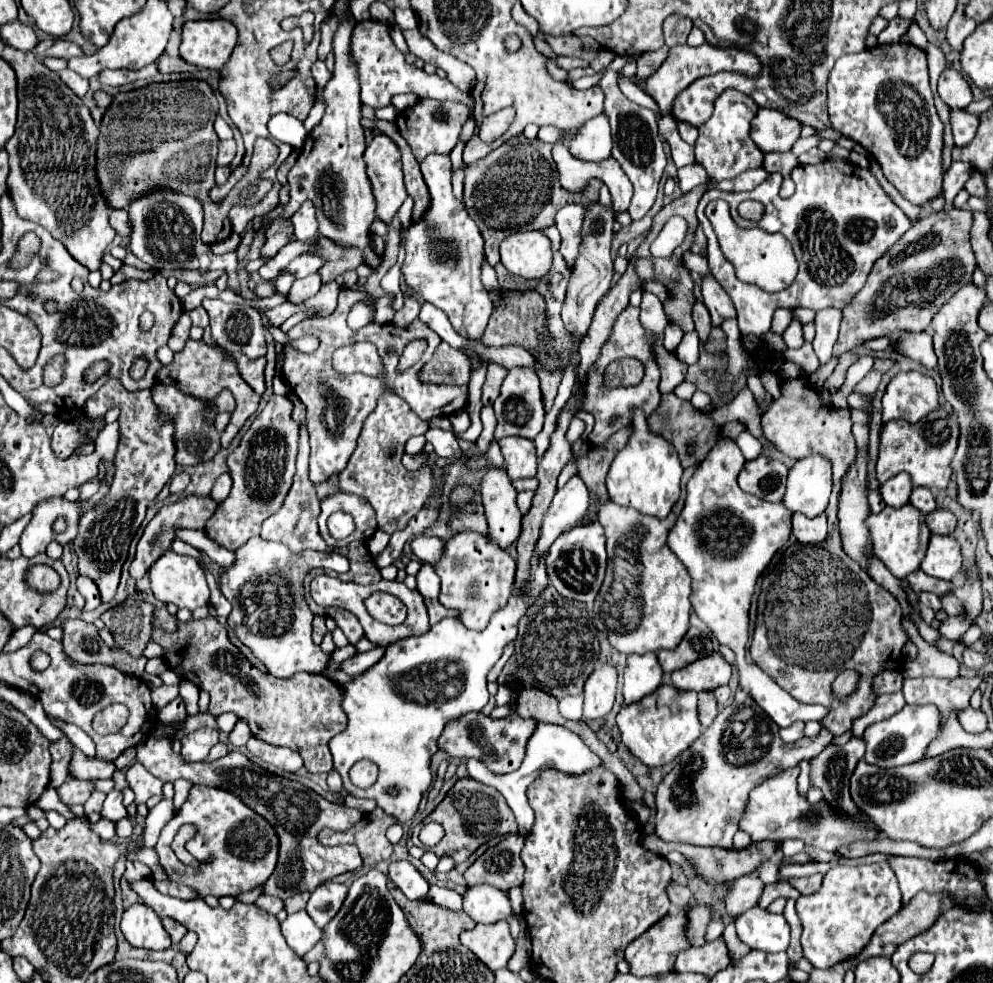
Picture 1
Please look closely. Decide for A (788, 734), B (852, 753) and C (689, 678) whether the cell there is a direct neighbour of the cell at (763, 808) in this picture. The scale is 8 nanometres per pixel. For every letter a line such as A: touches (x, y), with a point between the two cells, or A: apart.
A: apart
B: touches (840, 810)
C: apart

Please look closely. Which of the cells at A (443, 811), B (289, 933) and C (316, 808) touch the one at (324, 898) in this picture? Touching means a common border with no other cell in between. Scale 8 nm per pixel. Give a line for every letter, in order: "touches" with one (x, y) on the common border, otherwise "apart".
A: apart
B: touches (312, 919)
C: touches (321, 884)

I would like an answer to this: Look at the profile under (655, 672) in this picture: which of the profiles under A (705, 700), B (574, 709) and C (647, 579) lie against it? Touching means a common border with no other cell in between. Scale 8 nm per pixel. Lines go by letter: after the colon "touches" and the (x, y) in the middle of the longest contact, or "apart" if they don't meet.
A: apart
B: apart
C: touches (642, 653)

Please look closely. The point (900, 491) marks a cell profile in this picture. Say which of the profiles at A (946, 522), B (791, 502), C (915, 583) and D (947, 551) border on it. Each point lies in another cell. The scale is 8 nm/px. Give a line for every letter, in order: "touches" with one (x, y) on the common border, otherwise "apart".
A: apart
B: apart
C: apart
D: apart

